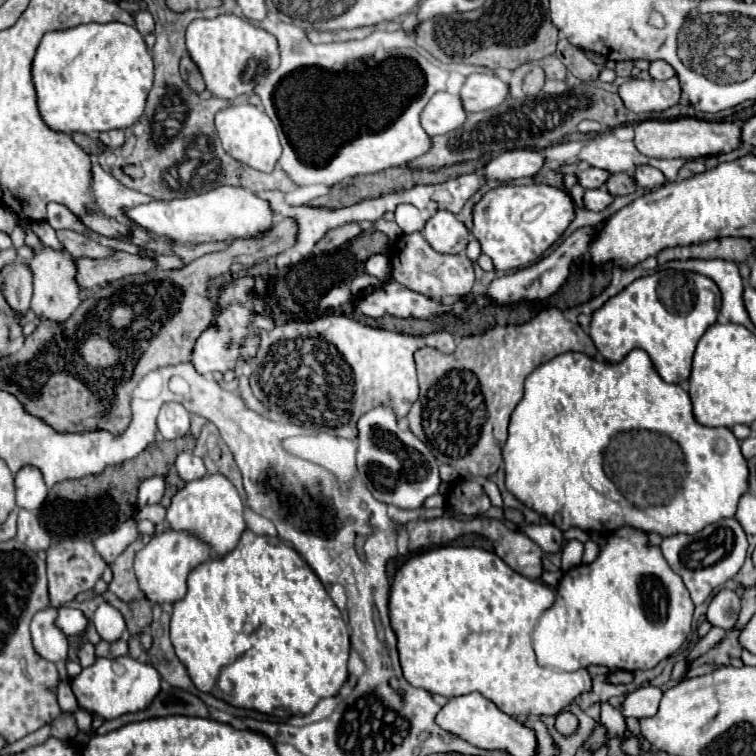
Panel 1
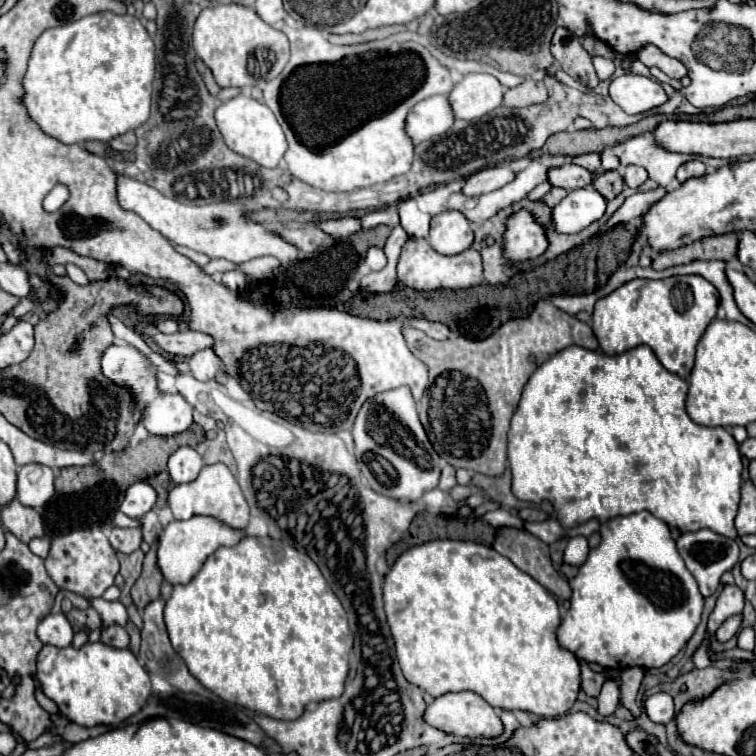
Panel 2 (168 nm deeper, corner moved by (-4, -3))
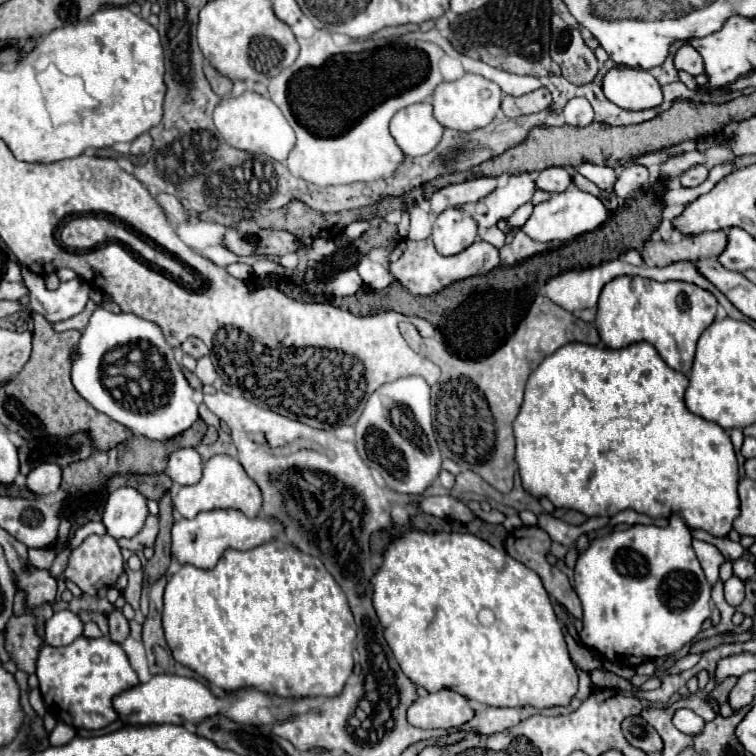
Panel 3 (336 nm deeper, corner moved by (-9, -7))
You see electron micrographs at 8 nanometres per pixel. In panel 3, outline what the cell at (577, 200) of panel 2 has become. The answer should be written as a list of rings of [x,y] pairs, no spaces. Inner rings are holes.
[[[571,186],[571,188],[567,188],[567,192],[553,194],[547,202],[541,202],[539,206],[535,206],[535,210],[533,210],[531,218],[527,220],[527,224],[523,226],[523,230],[527,236],[531,236],[537,242],[553,242],[553,240],[567,242],[585,232],[593,232],[607,220],[607,216],[609,216],[609,210],[603,206],[603,202],[597,196]]]

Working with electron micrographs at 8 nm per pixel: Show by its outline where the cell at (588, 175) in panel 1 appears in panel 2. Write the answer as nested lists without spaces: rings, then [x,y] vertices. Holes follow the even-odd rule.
[[[562,164],[562,166],[554,166],[548,172],[548,182],[552,186],[558,188],[566,188],[566,190],[576,190],[576,188],[584,188],[592,184],[592,174],[588,170],[584,170],[582,166],[576,164]]]

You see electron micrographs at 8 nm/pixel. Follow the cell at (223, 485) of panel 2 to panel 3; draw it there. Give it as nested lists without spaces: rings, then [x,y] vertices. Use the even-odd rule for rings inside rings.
[[[213,456],[203,466],[203,478],[195,486],[181,486],[173,506],[179,510],[183,518],[195,518],[203,510],[217,510],[217,508],[233,508],[241,510],[247,518],[255,518],[261,508],[261,496],[257,484],[245,474],[239,460],[231,456]]]

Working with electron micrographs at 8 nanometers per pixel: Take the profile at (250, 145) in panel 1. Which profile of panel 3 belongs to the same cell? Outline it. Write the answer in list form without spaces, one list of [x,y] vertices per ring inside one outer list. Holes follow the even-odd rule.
[[[243,92],[237,98],[221,100],[221,104],[215,108],[213,120],[221,136],[227,140],[227,144],[249,154],[265,154],[275,162],[285,162],[295,146],[295,132],[287,124],[285,116],[269,98],[263,98],[261,94],[255,92]]]

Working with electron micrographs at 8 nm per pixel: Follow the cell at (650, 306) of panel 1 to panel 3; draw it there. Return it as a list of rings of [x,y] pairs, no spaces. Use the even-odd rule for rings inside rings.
[[[639,276],[611,280],[599,296],[595,326],[607,348],[619,350],[635,342],[649,342],[669,368],[689,374],[701,332],[709,328],[717,314],[717,298],[689,282],[655,282]]]

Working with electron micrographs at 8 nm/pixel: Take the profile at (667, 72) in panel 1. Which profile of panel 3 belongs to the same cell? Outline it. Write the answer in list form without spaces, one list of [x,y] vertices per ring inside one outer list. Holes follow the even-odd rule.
[[[683,44],[683,46],[675,52],[673,64],[675,64],[675,70],[679,70],[679,72],[683,70],[683,72],[687,72],[687,74],[691,74],[691,76],[703,74],[703,60],[701,60],[699,52],[695,52],[695,48],[691,48],[691,46],[687,46],[687,44]]]

